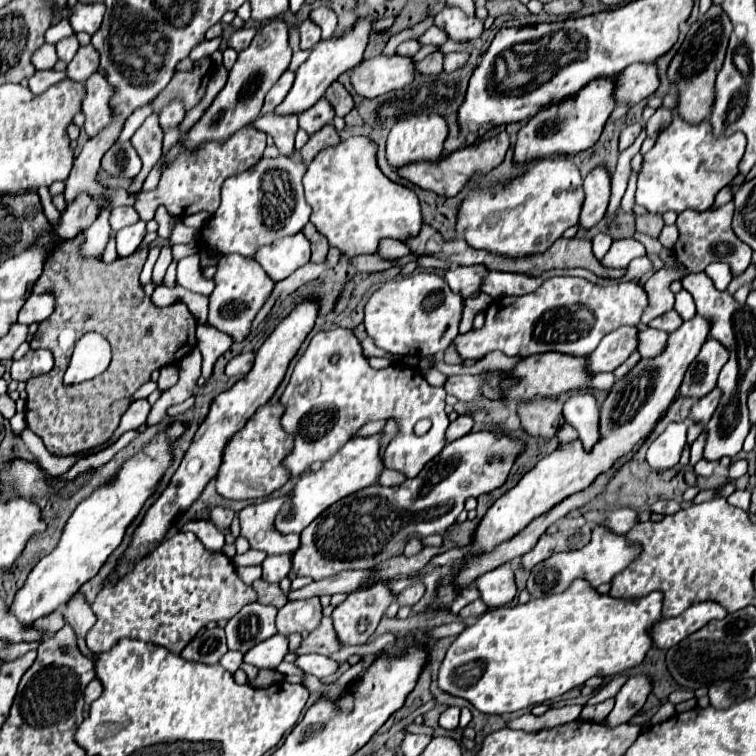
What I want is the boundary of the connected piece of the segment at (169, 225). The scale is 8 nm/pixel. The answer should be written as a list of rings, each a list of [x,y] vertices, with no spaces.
[[[159,207],[155,219],[157,219],[157,223],[159,223],[159,237],[161,237],[163,241],[169,239],[169,237],[171,237],[171,231],[173,231],[173,227],[175,227],[175,223],[177,223],[179,219],[171,217],[163,207]]]

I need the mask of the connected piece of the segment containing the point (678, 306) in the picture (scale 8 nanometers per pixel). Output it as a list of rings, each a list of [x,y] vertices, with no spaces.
[[[681,291],[681,293],[675,295],[675,307],[673,307],[673,309],[681,315],[683,321],[691,319],[691,317],[697,313],[697,311],[695,311],[695,303],[691,301],[689,293],[685,293],[685,291]]]

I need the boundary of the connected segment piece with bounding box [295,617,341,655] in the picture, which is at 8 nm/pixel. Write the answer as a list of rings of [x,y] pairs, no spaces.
[[[323,617],[317,629],[313,629],[307,637],[301,639],[297,655],[305,653],[319,653],[319,655],[331,655],[339,651],[339,643],[335,643],[335,631],[331,631],[331,617]]]

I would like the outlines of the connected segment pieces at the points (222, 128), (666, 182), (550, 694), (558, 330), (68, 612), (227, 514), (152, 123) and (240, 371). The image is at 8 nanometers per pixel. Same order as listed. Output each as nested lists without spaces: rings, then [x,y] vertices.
[[[273,19],[271,23],[263,25],[257,31],[251,45],[239,53],[237,63],[233,65],[223,91],[215,97],[213,105],[203,113],[203,117],[191,127],[183,149],[195,149],[199,143],[205,143],[205,141],[223,141],[235,131],[255,121],[255,117],[259,117],[267,91],[287,71],[289,61],[291,61],[287,31],[289,31],[289,25],[281,19]]]
[[[673,113],[673,123],[661,131],[655,147],[643,157],[643,169],[637,181],[637,205],[659,215],[667,211],[681,213],[685,209],[707,211],[713,205],[715,195],[737,177],[743,151],[743,133],[715,137],[709,121],[691,125],[683,121],[679,113]]]
[[[575,579],[563,593],[531,599],[525,605],[491,609],[453,641],[439,667],[437,687],[453,697],[467,699],[481,713],[503,715],[545,703],[583,685],[589,677],[609,677],[639,665],[651,649],[647,629],[661,619],[661,601],[659,591],[641,599],[613,599],[599,595],[585,579]]]
[[[551,277],[529,295],[495,299],[487,309],[483,329],[457,335],[453,343],[461,359],[475,361],[491,351],[501,351],[507,357],[527,357],[547,351],[585,357],[599,345],[603,335],[621,325],[639,325],[645,305],[647,295],[635,283],[597,287],[579,277]]]
[[[75,593],[69,601],[67,601],[67,607],[63,611],[65,615],[65,621],[73,627],[73,631],[81,637],[85,637],[85,633],[95,625],[95,615],[87,603],[87,599],[79,593]]]
[[[213,505],[213,507],[207,507],[207,511],[209,511],[211,521],[213,521],[219,529],[229,527],[231,521],[233,521],[233,517],[235,517],[235,511],[231,511],[231,509],[227,509],[227,507],[217,507],[217,505]]]
[[[149,115],[145,121],[143,121],[143,125],[137,129],[137,143],[135,143],[135,147],[137,147],[137,153],[139,153],[139,157],[141,157],[141,161],[143,161],[143,169],[141,169],[141,173],[133,179],[133,183],[131,183],[131,187],[127,189],[127,193],[137,193],[141,187],[143,187],[143,183],[145,183],[145,179],[147,179],[147,175],[149,175],[149,171],[153,169],[153,165],[161,159],[161,141],[163,141],[163,131],[161,131],[161,127],[159,127],[159,121],[157,121],[157,115]]]
[[[249,351],[249,353],[241,353],[237,357],[233,357],[225,369],[225,373],[231,377],[231,375],[247,375],[253,367],[253,359],[255,359],[255,353]]]

